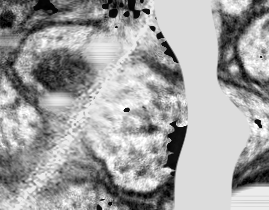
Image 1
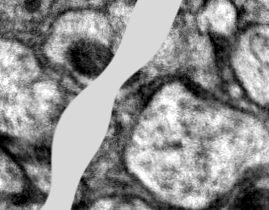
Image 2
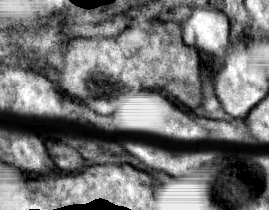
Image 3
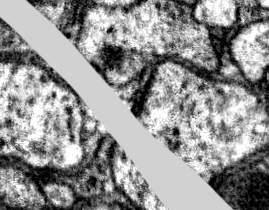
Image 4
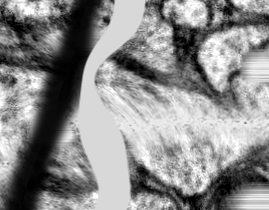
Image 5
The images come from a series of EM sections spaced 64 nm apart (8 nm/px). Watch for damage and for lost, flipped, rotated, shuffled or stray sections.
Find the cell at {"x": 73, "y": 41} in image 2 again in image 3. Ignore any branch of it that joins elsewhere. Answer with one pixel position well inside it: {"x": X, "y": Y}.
{"x": 108, "y": 76}

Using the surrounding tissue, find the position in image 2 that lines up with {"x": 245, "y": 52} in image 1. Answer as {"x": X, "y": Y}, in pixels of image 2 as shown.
{"x": 241, "y": 70}

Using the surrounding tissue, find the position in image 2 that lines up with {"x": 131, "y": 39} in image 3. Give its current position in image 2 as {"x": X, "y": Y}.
{"x": 118, "y": 13}

